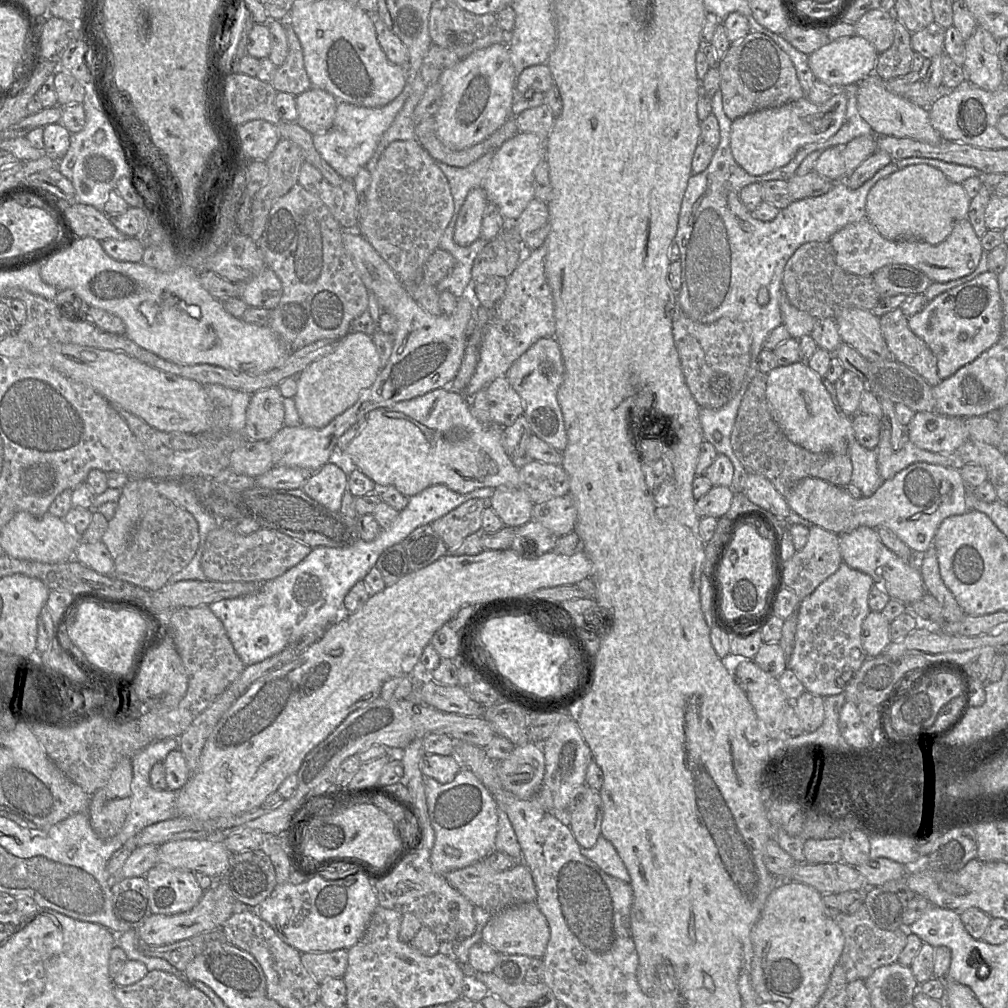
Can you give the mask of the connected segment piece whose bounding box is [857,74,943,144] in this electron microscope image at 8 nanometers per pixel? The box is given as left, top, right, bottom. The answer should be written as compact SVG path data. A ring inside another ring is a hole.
M874 74L858 83L857 109L876 136L911 138L928 144L939 144L943 140L930 122L928 109L919 107L902 96L888 91L885 82Z

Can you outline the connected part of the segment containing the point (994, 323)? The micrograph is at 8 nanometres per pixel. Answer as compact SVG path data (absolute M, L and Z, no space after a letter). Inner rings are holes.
M986 271L974 279L949 289L928 302L925 308L907 320L909 329L929 347L937 358L938 376L944 380L959 368L975 360L982 352L998 343L1002 330L1002 301L998 275Z

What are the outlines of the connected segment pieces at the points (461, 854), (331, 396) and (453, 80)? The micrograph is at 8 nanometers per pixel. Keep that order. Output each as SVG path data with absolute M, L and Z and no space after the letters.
M462 768L454 780L440 784L435 779L423 776L428 814L435 832L435 842L430 855L433 870L445 876L448 872L462 869L484 860L495 851L498 829L498 805L489 790L468 768Z
M348 332L337 341L336 346L330 353L312 362L300 373L296 382L297 392L293 398L301 424L312 428L325 427L357 401L361 393L373 384L379 371L380 359L372 341L372 336L362 332Z
M507 43L493 44L460 59L439 77L442 99L437 113L436 132L451 150L471 147L498 129L510 116L515 99L515 70Z

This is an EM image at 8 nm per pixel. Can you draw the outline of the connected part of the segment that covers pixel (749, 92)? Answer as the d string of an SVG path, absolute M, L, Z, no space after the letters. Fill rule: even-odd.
M750 30L737 43L732 43L719 61L720 91L723 110L731 120L747 114L775 108L804 97L804 91L797 77L791 58L769 36Z

